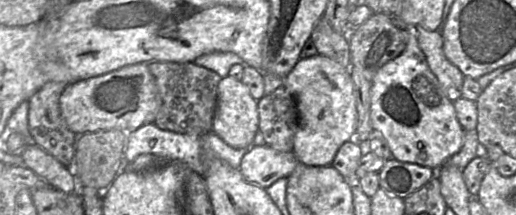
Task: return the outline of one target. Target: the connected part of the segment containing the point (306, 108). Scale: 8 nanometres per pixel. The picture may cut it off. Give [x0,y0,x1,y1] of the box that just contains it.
[284,54,357,166]

